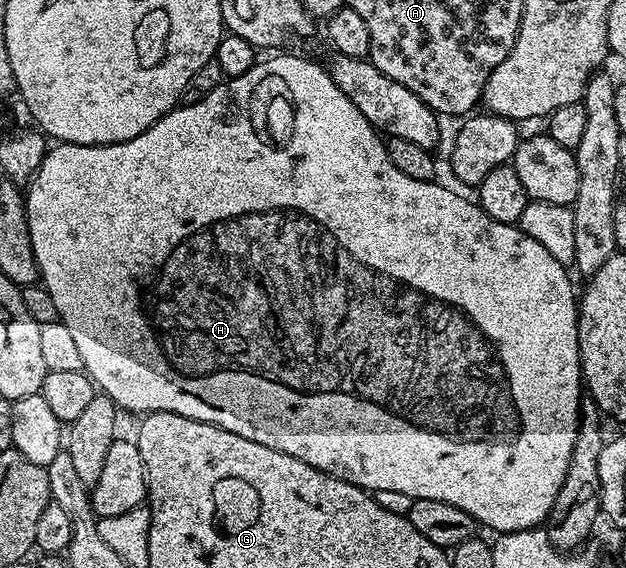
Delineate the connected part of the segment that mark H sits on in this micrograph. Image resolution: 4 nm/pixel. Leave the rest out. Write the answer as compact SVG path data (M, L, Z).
M281 52L272 55L269 61L261 60L246 75L229 77L210 95L201 101L181 104L172 108L162 119L158 119L142 135L129 141L119 141L113 145L66 145L56 143L45 152L38 171L26 186L24 199L24 216L28 219L30 243L34 247L34 259L40 268L40 281L46 291L54 299L54 307L58 307L58 318L72 332L76 340L78 352L82 355L84 372L92 378L99 392L108 396L121 409L132 413L147 415L158 411L170 411L178 415L186 415L186 419L198 419L211 425L222 427L226 431L234 431L236 438L250 439L250 443L262 443L266 447L274 447L274 451L282 451L286 455L294 455L294 459L302 459L302 463L310 463L323 473L342 479L359 489L369 491L403 491L414 499L438 499L442 503L454 503L454 507L462 507L466 515L476 520L477 526L493 529L493 534L513 533L523 529L535 529L543 526L548 520L548 512L554 507L554 499L558 499L558 491L562 487L562 479L566 479L566 465L570 463L570 455L574 451L574 439L580 426L580 402L582 400L582 374L580 371L580 348L578 347L578 293L572 290L572 281L568 278L569 270L542 243L530 239L516 225L498 223L490 219L480 210L475 200L467 201L460 193L447 189L444 185L436 185L435 180L419 181L410 179L410 175L402 175L394 163L390 163L388 146L381 134L364 118L362 111L334 83L323 64L311 61L308 57L295 57L292 53Z

